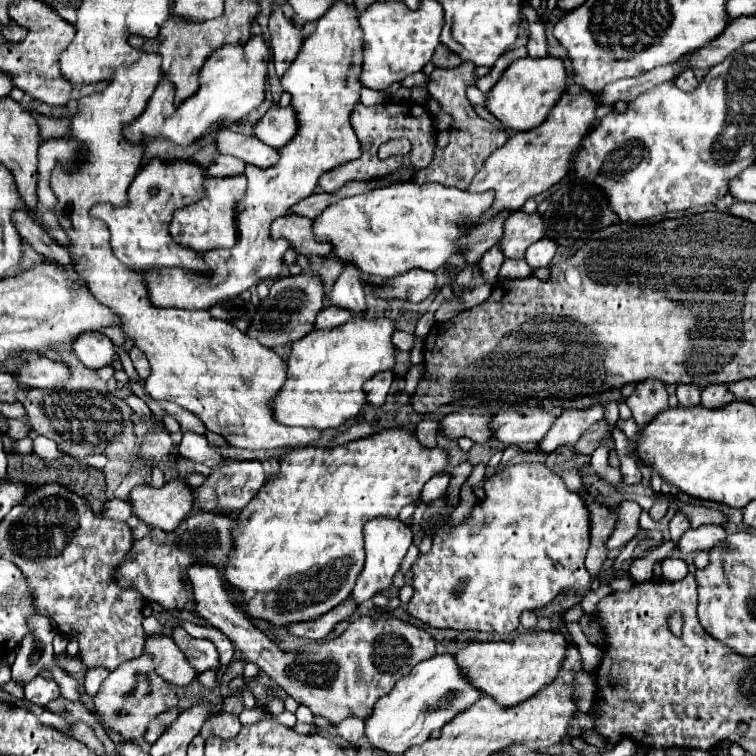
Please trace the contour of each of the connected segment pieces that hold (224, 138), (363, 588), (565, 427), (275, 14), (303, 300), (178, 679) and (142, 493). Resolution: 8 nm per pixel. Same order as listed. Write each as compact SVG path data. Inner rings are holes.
M220 130L216 136L216 148L220 154L230 154L240 158L244 164L252 164L258 168L268 168L278 162L278 150L266 146L256 136L236 134L232 130Z
M374 518L374 520L368 520L366 526L364 526L364 548L366 548L366 566L362 570L362 574L358 576L356 580L356 586L350 594L350 600L358 606L362 604L364 600L372 598L376 592L380 590L386 590L390 584L392 584L392 578L394 574L398 572L400 568L400 562L404 560L408 548L412 544L412 532L410 528L400 522L398 518Z
M592 406L590 410L564 410L556 420L554 426L546 432L546 438L538 444L542 452L554 452L558 446L572 446L584 430L588 430L594 422L602 420L604 408Z
M278 4L272 6L270 12L270 44L274 50L274 66L276 66L276 74L282 76L286 72L286 68L290 68L294 56L298 54L300 46L302 46L302 32L298 26L294 26L282 12L282 8Z
M298 274L276 280L270 286L270 294L262 298L256 314L252 316L248 336L260 340L260 344L272 348L278 344L292 344L314 330L314 318L324 308L324 284L318 276Z
M162 634L148 636L144 654L150 654L154 658L156 674L170 684L188 686L198 676L196 670L188 664L186 656L178 650L178 646L168 636Z
M172 480L160 488L136 486L128 502L134 506L134 516L148 528L172 532L192 510L192 488L184 480Z

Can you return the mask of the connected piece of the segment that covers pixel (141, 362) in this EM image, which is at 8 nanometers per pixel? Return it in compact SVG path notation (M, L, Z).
M134 346L134 348L130 350L130 358L132 358L132 364L134 364L138 376L140 376L140 378L146 378L146 376L150 374L150 366L148 366L146 356L144 356L144 354Z

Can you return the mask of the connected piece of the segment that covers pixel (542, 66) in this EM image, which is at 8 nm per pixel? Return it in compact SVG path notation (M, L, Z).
M526 56L526 58L514 60L504 70L496 86L488 92L484 106L496 120L502 122L506 130L514 130L514 132L532 130L534 126L540 126L546 120L548 112L554 108L554 104L564 92L564 82L566 82L566 70L562 60L552 56L534 60Z

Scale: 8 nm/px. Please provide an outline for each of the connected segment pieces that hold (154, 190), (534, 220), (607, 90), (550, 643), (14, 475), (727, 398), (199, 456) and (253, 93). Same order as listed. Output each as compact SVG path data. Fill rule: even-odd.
M152 160L148 162L134 178L128 196L130 202L122 208L96 204L92 208L92 216L102 218L112 234L110 246L114 256L124 262L126 266L134 268L136 272L148 272L158 268L184 268L194 274L208 276L210 268L202 260L202 254L190 248L184 248L176 244L168 232L168 224L172 220L174 210L180 210L192 202L198 202L204 196L204 184L206 174L204 168L192 162L160 162Z
M512 212L504 222L504 234L498 242L504 258L524 258L530 244L544 236L544 220L538 214Z
M660 66L660 68L654 68L646 74L640 74L636 78L626 78L626 80L616 80L608 86L604 86L604 90L596 92L594 96L598 98L600 104L614 104L616 100L624 100L624 102L630 102L632 98L636 98L638 94L646 92L646 90L652 90L654 86L666 82L666 80L674 80L674 76L678 74L676 72L678 66Z
M530 630L518 634L508 642L470 642L458 650L454 658L458 660L458 668L466 680L476 690L494 698L498 706L510 708L528 700L556 678L566 656L566 648L568 642L562 634Z
M34 454L32 456L10 456L8 466L10 466L10 480L28 482L30 486L38 486L38 484L46 484L46 482L58 482L58 484L66 486L68 490L74 490L74 494L84 496L94 512L98 512L98 508L102 508L102 504L106 502L104 474L100 470L80 462L80 460L70 458L70 456L62 456L58 460L40 460Z
M710 384L702 390L702 406L706 408L720 408L734 400L730 390L724 384Z
M184 432L184 438L180 442L180 454L182 458L206 464L208 468L216 468L224 460L222 452L210 446L204 434L196 434L196 432Z
M250 36L246 46L220 48L218 56L210 56L204 64L198 92L192 94L188 100L184 100L176 110L172 104L174 86L168 78L162 78L148 102L146 112L124 128L126 138L132 142L140 142L142 138L154 140L158 136L166 136L168 140L180 146L188 146L208 132L216 132L242 120L250 110L258 108L264 100L270 56L272 56L270 46L264 42L262 36Z

